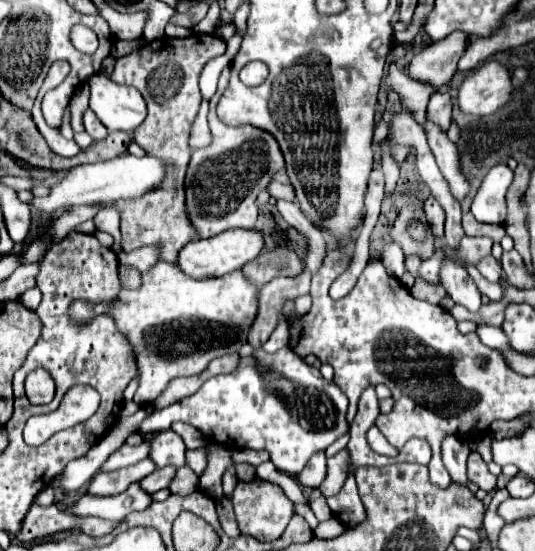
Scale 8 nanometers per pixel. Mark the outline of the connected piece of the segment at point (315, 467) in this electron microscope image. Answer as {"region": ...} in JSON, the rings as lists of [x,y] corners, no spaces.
{"region":[[[320,451],[298,473],[298,483],[302,483],[304,487],[320,487],[324,477],[326,477],[326,457],[324,451]]]}

